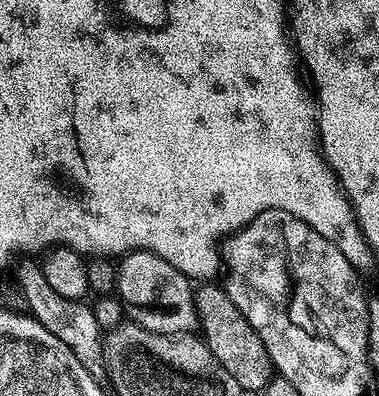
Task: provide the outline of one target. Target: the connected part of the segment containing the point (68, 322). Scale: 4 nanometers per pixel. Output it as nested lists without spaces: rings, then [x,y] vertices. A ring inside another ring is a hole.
[[[35,260],[24,262],[27,263],[19,270],[19,286],[23,289],[23,298],[27,301],[28,306],[26,309],[31,317],[39,321],[49,332],[53,332],[53,336],[57,336],[57,340],[61,340],[61,344],[65,344],[65,348],[69,348],[73,352],[73,356],[77,356],[77,360],[81,360],[81,368],[85,368],[85,372],[89,372],[89,376],[93,376],[96,380],[106,379],[107,368],[103,361],[105,334],[100,330],[97,316],[93,316],[91,306],[86,301],[66,298],[53,292],[53,288],[49,288],[49,280],[45,280],[42,265]]]

